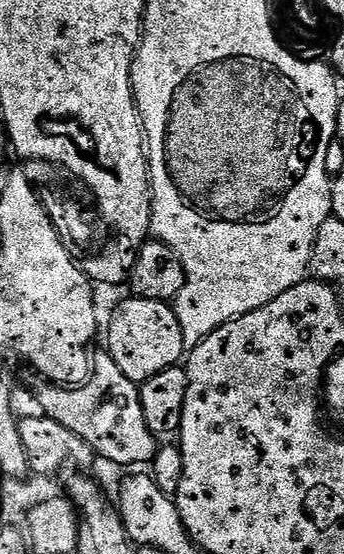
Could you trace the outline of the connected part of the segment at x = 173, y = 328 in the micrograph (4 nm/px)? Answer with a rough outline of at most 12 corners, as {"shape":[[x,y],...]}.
{"shape":[[124,297],[109,355],[138,384],[187,354],[170,303]]}

